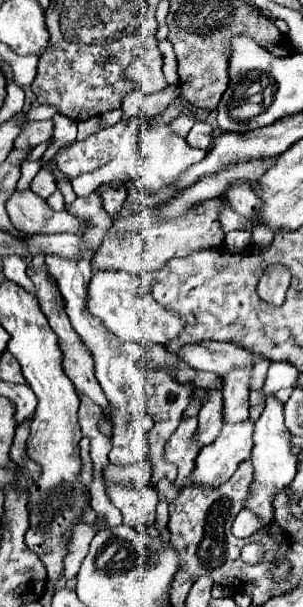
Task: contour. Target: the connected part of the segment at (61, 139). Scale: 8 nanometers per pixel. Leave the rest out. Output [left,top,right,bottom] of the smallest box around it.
[41,114,77,165]

